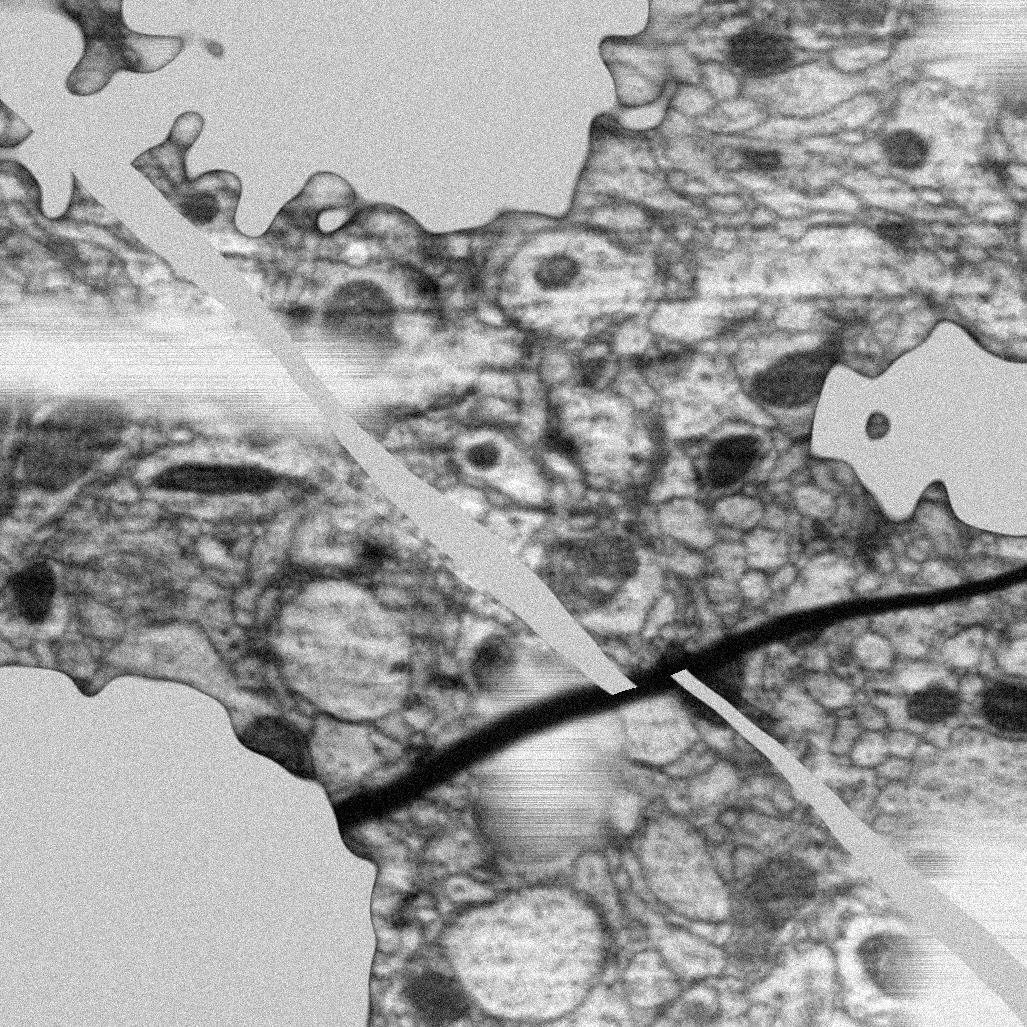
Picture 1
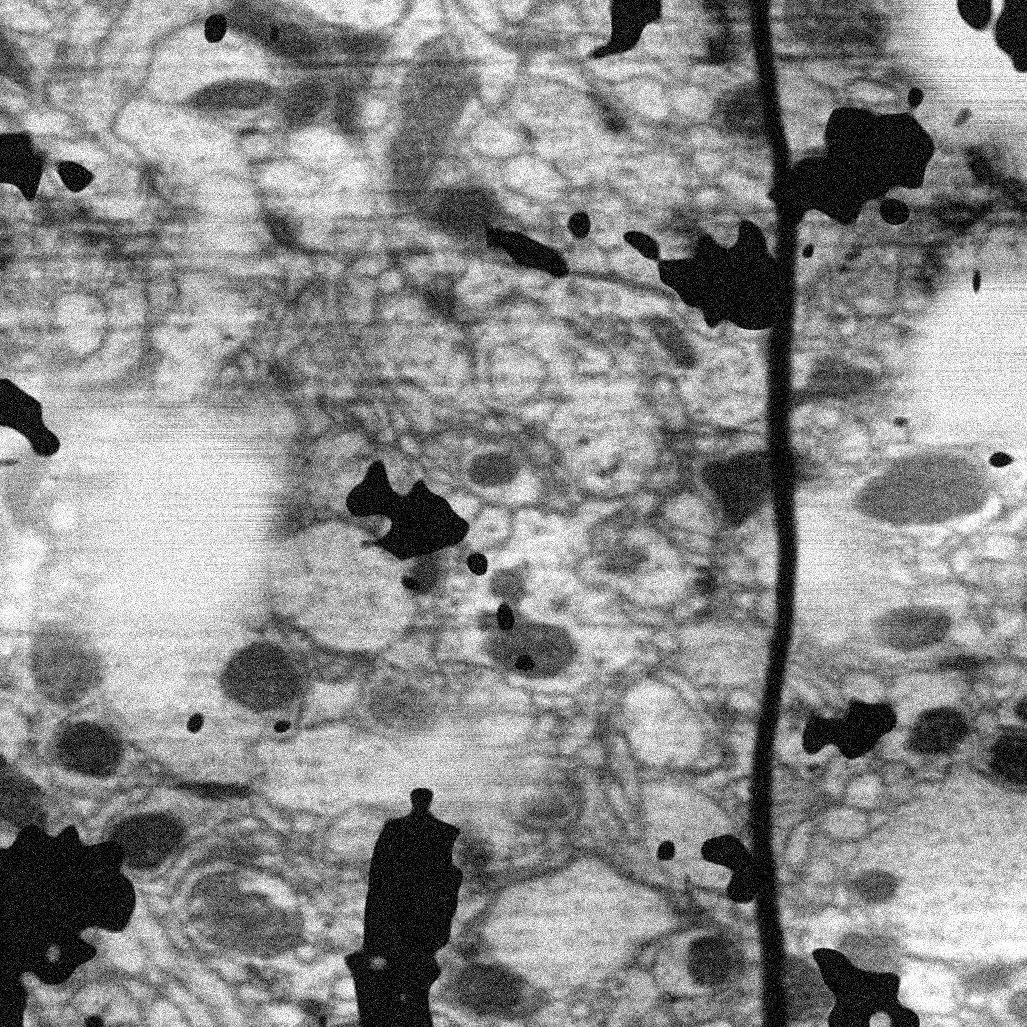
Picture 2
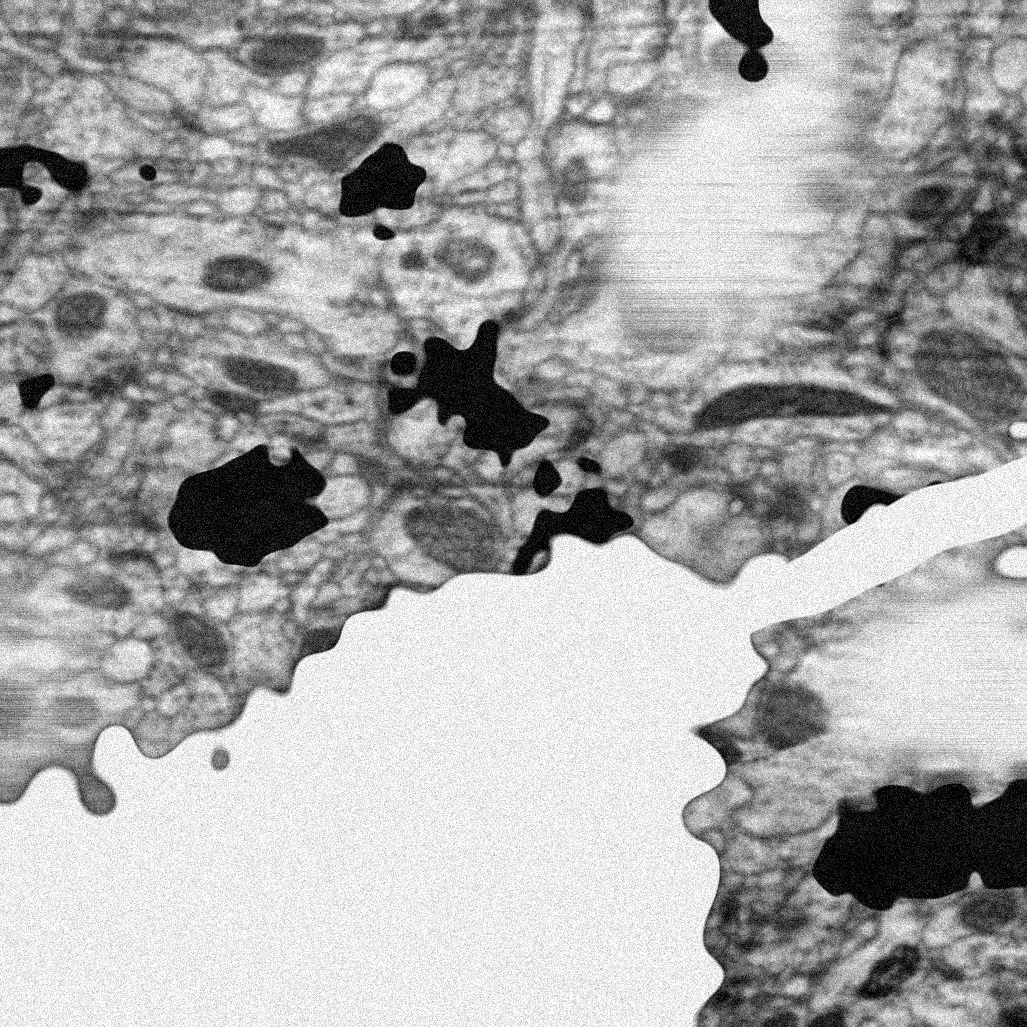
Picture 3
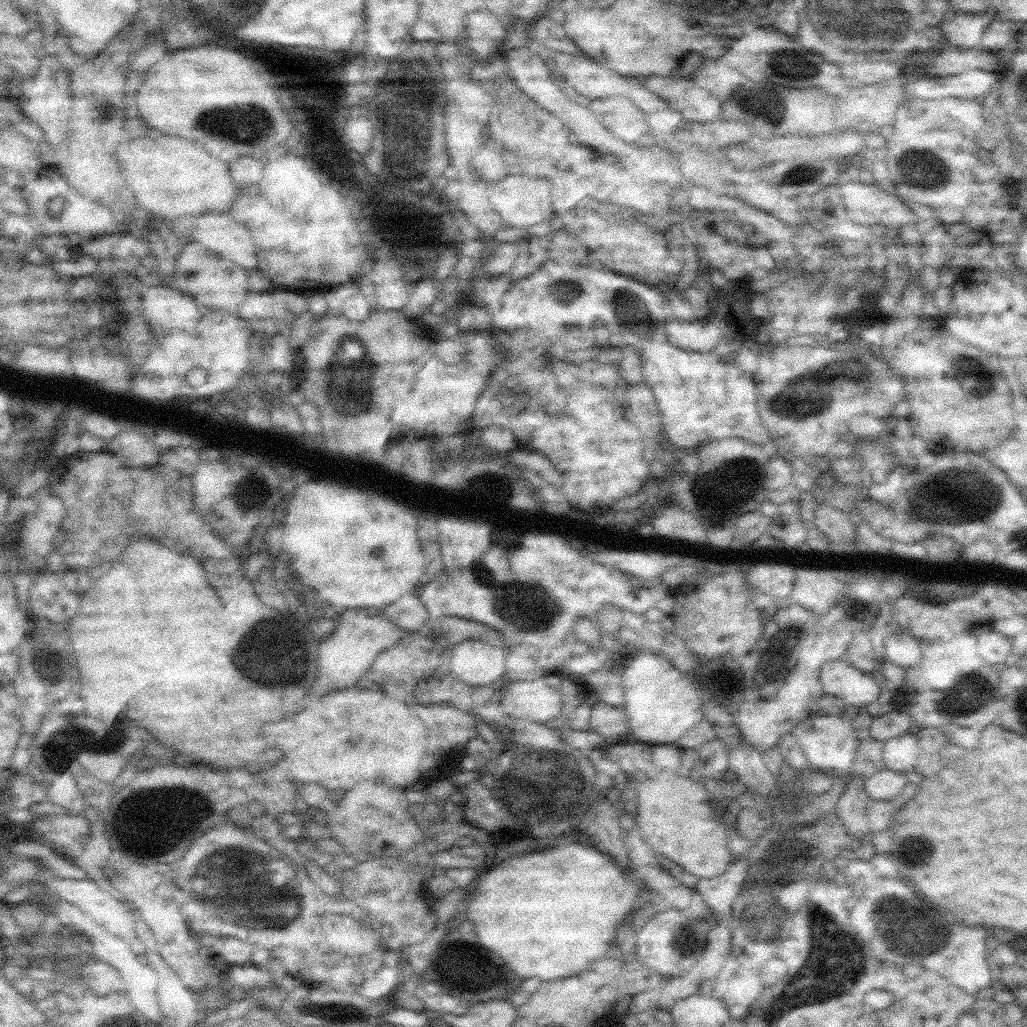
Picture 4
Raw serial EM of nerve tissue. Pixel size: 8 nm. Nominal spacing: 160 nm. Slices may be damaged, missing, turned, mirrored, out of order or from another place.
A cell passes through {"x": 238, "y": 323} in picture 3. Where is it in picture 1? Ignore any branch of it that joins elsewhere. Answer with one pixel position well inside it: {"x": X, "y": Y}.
{"x": 802, "y": 317}

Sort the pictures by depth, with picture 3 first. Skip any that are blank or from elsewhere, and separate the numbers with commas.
3, 1, 4, 2

